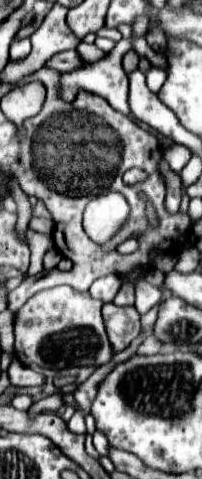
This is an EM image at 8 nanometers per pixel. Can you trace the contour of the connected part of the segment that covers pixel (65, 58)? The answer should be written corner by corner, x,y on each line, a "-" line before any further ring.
62,51
62,53
56,53
46,65
60,73
68,73
70,69
78,69
78,65
82,65
82,63
86,63
86,61
78,55
78,51

